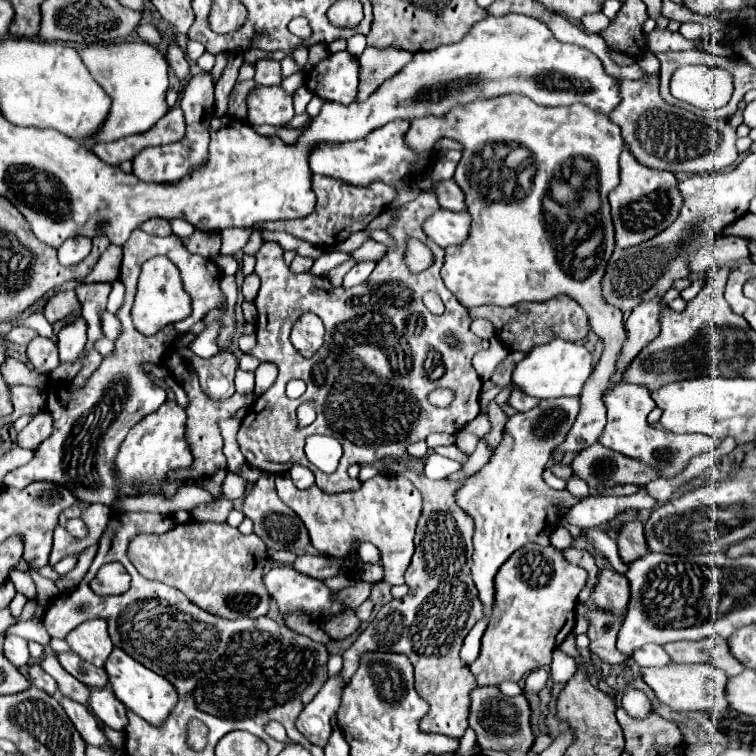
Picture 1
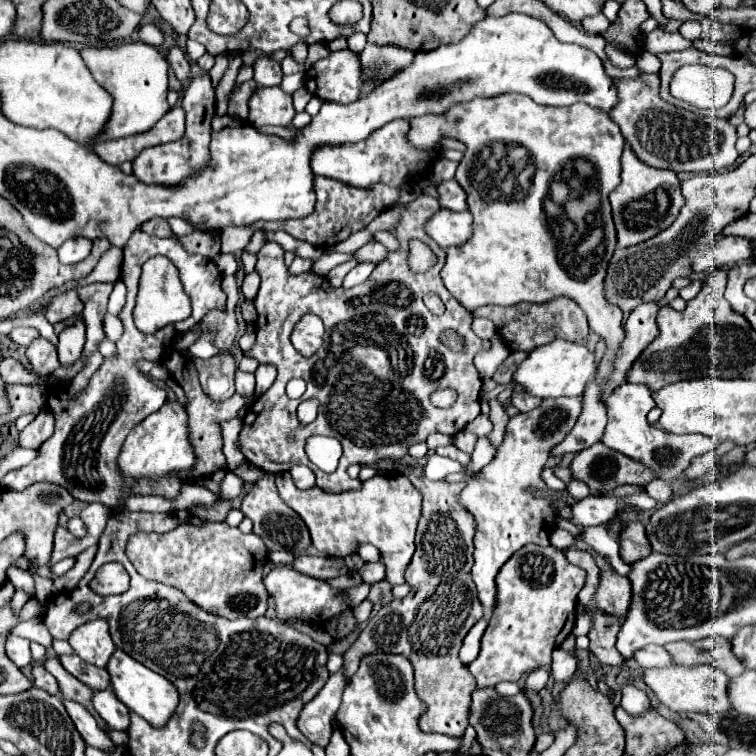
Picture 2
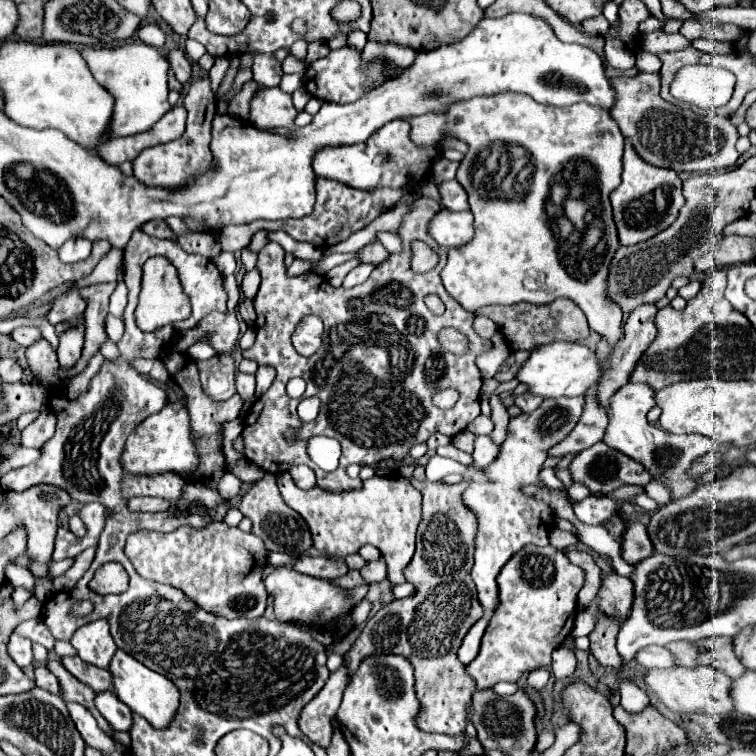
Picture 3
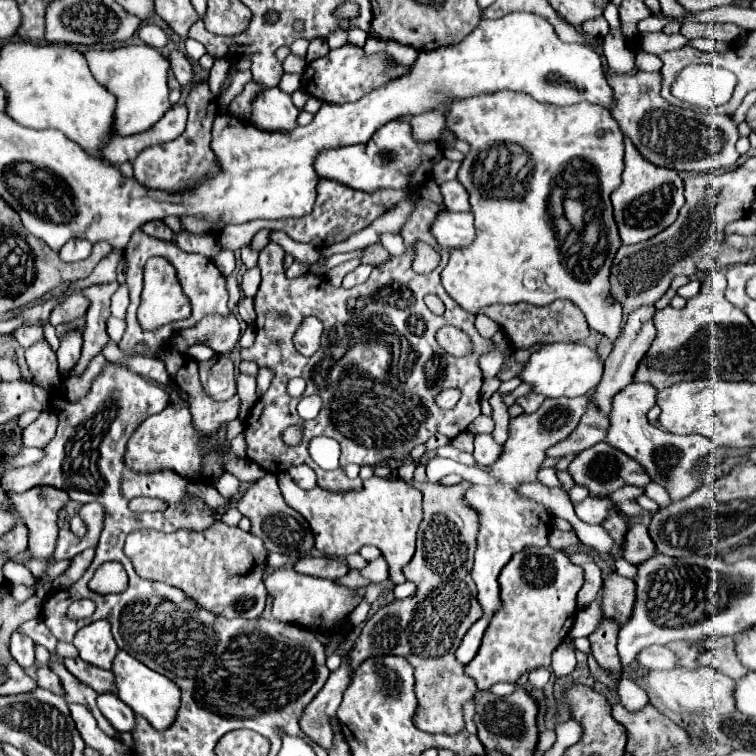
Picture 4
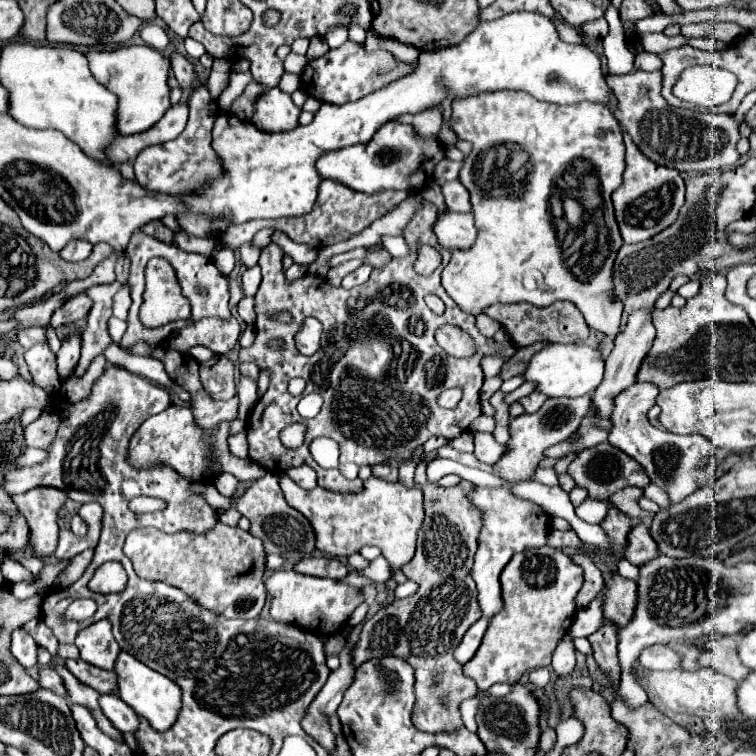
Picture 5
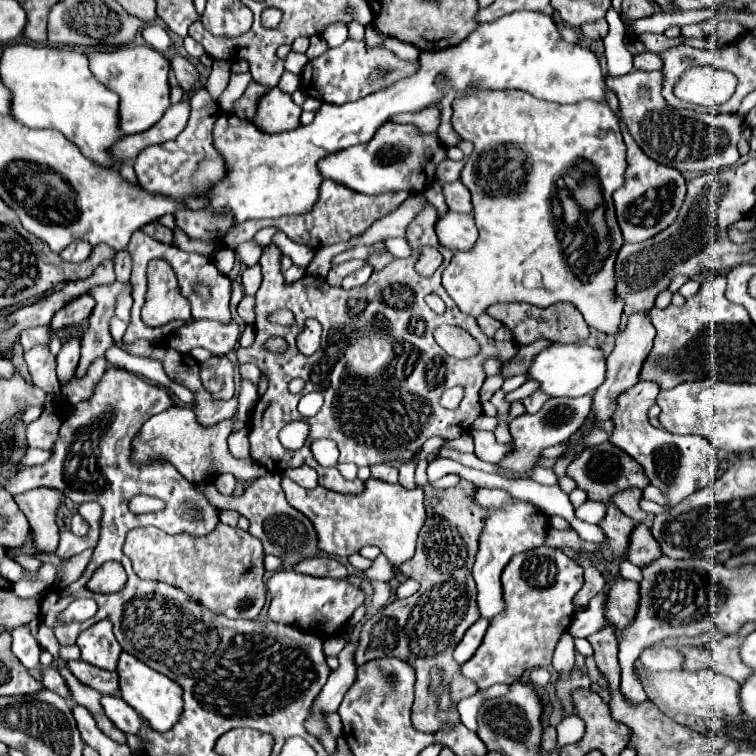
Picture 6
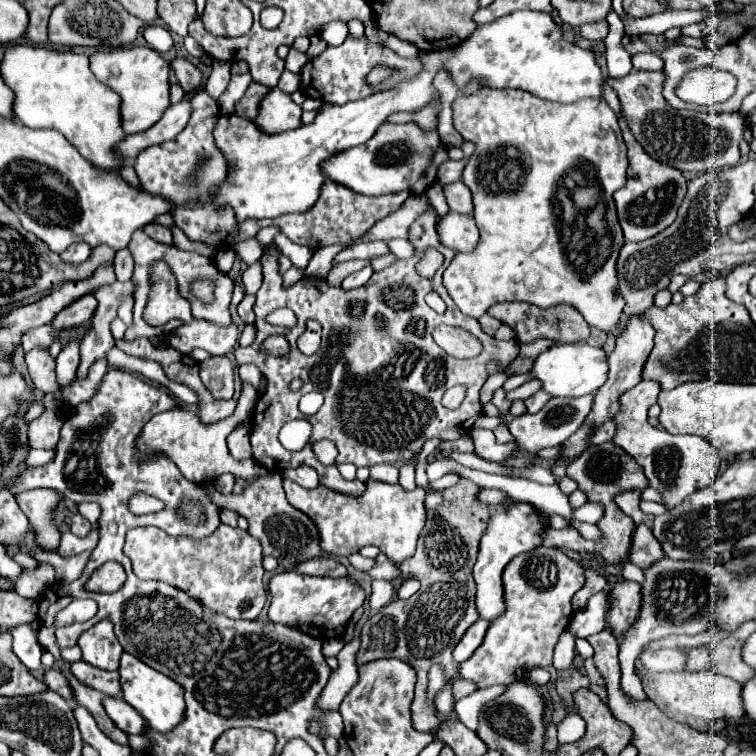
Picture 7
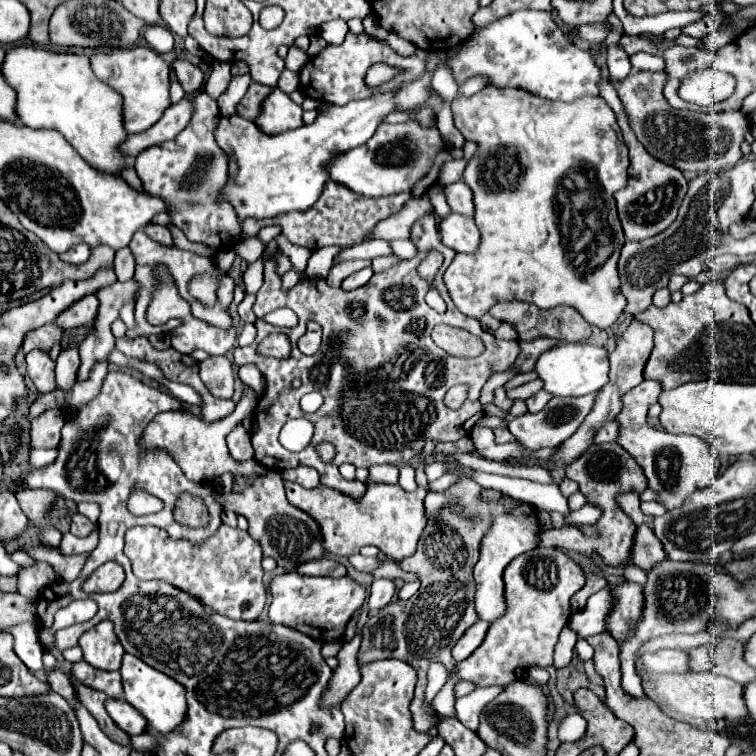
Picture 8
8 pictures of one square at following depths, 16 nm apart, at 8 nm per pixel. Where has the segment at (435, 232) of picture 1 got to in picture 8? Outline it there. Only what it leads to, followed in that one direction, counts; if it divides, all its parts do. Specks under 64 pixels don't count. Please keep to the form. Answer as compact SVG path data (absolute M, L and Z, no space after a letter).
M454 212L442 220L440 236L442 236L442 242L454 252L472 254L480 244L480 230L474 224L474 218L466 218Z

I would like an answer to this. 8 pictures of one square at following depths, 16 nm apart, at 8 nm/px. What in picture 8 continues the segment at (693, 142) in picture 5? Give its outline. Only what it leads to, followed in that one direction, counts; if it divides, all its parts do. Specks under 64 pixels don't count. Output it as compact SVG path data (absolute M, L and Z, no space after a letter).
M636 72L622 82L612 82L626 106L632 130L648 148L648 152L652 152L652 156L656 156L664 164L692 172L706 172L706 168L724 170L738 164L740 144L744 142L744 134L752 128L750 116L746 116L742 110L712 114L676 110L666 102L662 94L666 80L666 72Z

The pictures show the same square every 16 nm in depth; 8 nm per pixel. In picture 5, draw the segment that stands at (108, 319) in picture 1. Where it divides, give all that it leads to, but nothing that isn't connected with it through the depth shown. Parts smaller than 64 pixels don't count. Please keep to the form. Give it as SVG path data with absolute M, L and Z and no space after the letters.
M110 318L110 324L108 324L108 330L110 330L110 336L112 340L118 344L126 332L126 322L124 320L118 320L118 318Z

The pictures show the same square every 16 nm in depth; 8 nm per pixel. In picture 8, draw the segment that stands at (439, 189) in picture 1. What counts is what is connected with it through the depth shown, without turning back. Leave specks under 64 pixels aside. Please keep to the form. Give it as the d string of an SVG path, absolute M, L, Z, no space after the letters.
M458 180L456 184L444 186L446 200L452 208L452 212L462 216L474 216L474 202L472 202L472 190L464 180Z

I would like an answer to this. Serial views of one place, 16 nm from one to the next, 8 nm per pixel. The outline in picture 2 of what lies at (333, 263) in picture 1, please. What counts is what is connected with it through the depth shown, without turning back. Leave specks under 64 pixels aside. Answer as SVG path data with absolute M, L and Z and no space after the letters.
M331 252L324 253L312 266L311 272L319 276L326 276L328 272L353 258L351 253Z

